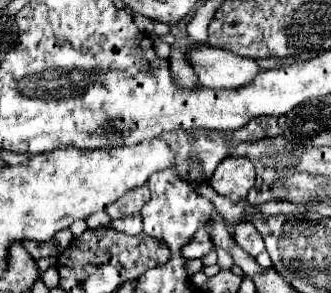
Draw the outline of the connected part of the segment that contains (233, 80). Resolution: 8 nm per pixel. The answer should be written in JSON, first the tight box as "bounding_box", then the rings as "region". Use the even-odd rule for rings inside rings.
{"bounding_box":[189,45,261,89],"region":[[[197,45],[191,49],[189,63],[199,77],[199,83],[215,89],[245,87],[261,71],[253,59],[239,57],[231,51],[211,45]]]}

